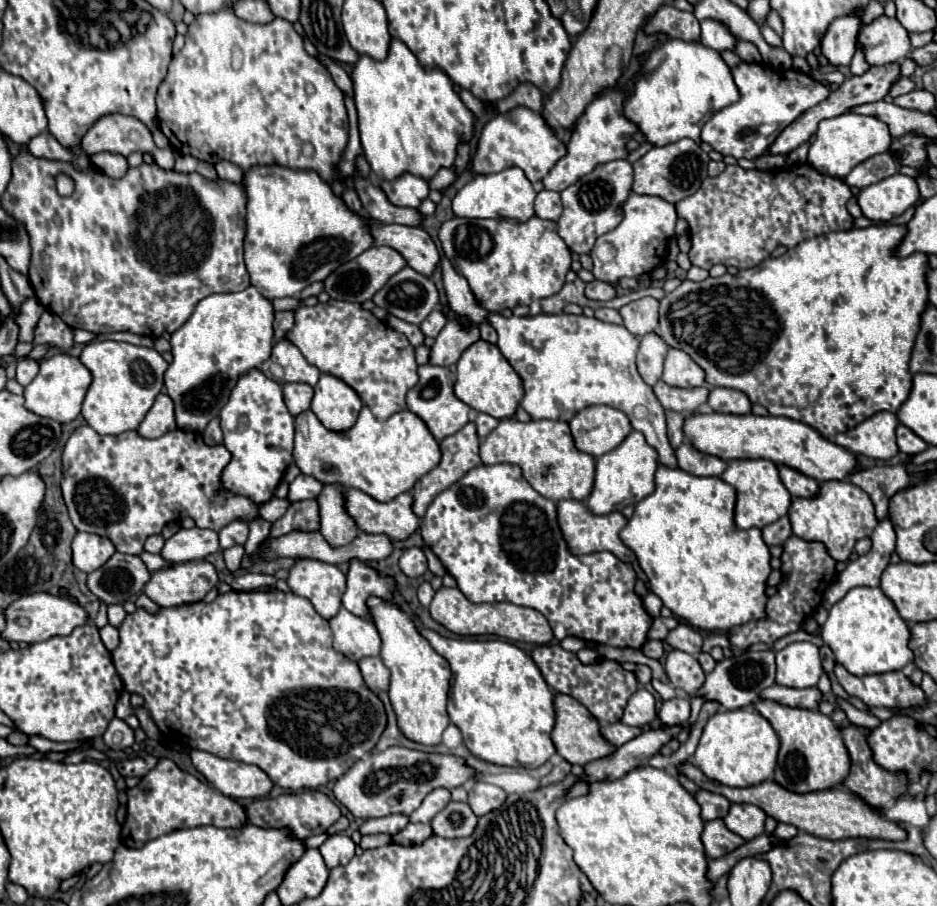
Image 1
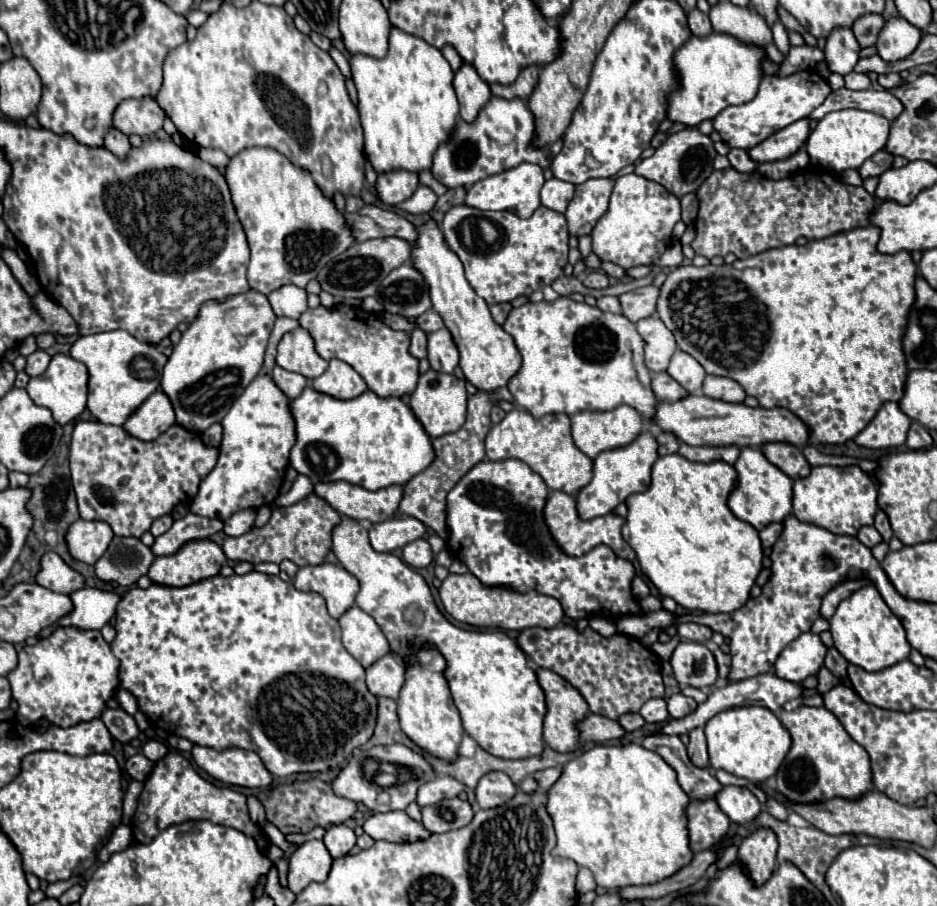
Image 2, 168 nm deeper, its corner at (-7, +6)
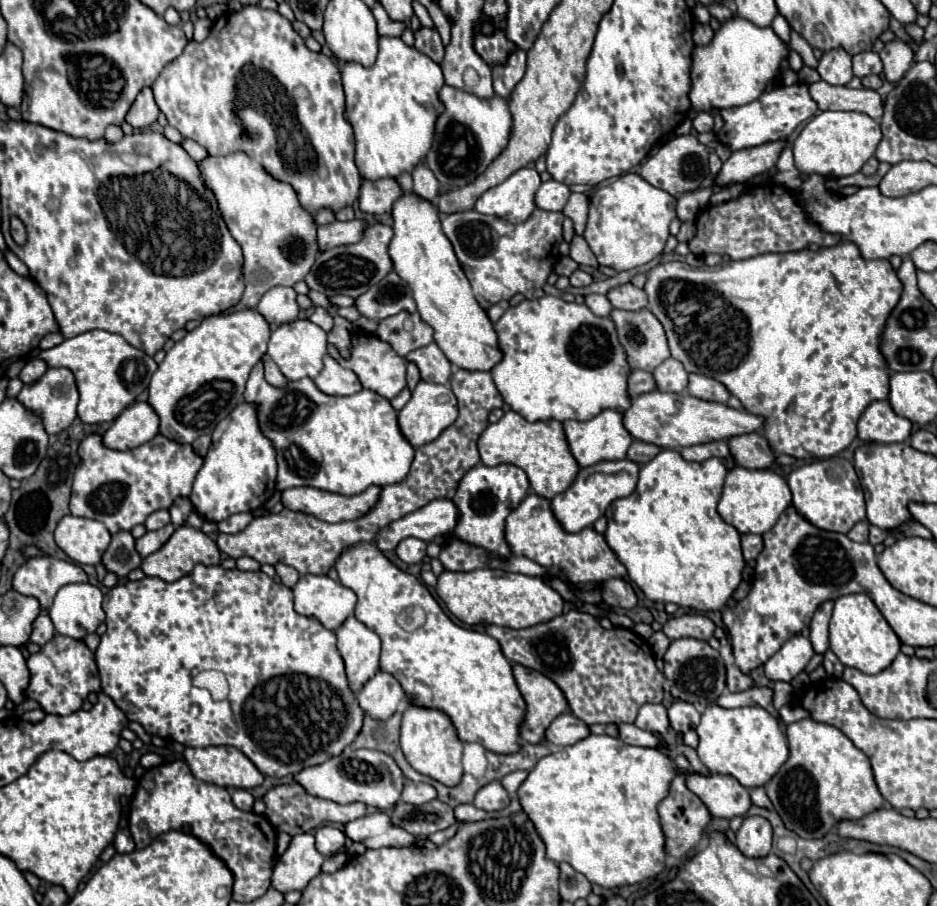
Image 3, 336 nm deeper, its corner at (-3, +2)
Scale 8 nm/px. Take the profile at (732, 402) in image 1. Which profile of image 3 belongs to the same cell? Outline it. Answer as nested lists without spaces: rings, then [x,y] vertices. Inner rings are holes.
[[[691,373],[691,375],[689,375],[687,391],[689,391],[693,397],[705,399],[705,401],[727,403],[727,399],[729,399],[729,391],[725,389],[725,385],[721,385],[719,381],[711,379],[711,377],[697,375],[697,373]]]

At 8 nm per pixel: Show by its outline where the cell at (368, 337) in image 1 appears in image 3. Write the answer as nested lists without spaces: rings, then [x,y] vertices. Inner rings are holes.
[[[355,333],[355,335],[353,335],[353,353],[351,353],[351,359],[339,357],[339,353],[337,353],[337,349],[335,349],[333,345],[329,345],[327,351],[329,351],[329,355],[333,355],[343,367],[347,367],[347,369],[353,371],[353,373],[359,377],[359,381],[361,381],[361,385],[363,385],[365,389],[375,391],[375,393],[379,393],[379,395],[385,397],[385,399],[393,399],[393,397],[397,397],[397,395],[405,389],[405,359],[399,357],[399,355],[391,349],[391,345],[387,345],[385,341],[379,341],[375,335]]]

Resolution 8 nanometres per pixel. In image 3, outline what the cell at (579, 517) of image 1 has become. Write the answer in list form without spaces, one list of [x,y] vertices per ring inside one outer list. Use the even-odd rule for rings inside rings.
[[[539,495],[525,497],[509,513],[505,541],[511,547],[511,555],[523,555],[547,569],[559,569],[569,583],[603,583],[613,577],[627,577],[627,569],[615,557],[603,535],[595,533],[591,527],[579,533],[565,533],[551,513],[549,501]]]

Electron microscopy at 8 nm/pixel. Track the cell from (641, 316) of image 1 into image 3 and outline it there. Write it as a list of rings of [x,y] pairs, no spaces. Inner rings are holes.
[[[627,283],[627,285],[619,285],[615,289],[611,289],[607,293],[607,299],[611,301],[613,307],[617,309],[625,309],[625,311],[639,311],[643,307],[647,307],[647,295],[643,289]]]

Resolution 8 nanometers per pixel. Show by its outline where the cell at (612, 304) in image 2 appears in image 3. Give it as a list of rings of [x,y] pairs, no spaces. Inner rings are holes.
[[[593,293],[593,295],[587,295],[585,297],[585,305],[599,317],[607,317],[611,313],[611,303],[607,301],[605,295],[599,295],[599,293]]]

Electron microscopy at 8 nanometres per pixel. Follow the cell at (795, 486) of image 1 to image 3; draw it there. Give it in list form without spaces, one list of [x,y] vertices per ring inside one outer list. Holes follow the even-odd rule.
[[[745,433],[727,439],[731,457],[739,467],[745,469],[767,469],[775,467],[775,453],[761,433]]]

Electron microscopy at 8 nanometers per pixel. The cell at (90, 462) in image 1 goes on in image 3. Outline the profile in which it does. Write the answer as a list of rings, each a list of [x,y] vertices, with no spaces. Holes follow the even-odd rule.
[[[89,435],[79,445],[81,463],[73,477],[71,515],[97,519],[107,525],[111,533],[131,531],[135,525],[157,511],[167,509],[177,497],[189,497],[195,475],[199,473],[203,459],[191,445],[169,441],[163,435],[155,435],[151,441],[129,449],[113,451],[101,443],[101,435]]]

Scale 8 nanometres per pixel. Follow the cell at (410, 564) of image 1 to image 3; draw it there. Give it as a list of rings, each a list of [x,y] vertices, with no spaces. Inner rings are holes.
[[[407,537],[397,545],[397,555],[399,559],[403,559],[405,563],[421,563],[425,559],[425,547],[427,543],[415,537]]]

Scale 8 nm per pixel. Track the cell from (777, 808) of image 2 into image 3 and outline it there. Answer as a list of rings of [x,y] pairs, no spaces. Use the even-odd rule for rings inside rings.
[[[755,787],[755,791],[751,789],[749,793],[751,793],[751,801],[753,801],[755,805],[759,805],[759,807],[767,807],[767,809],[773,809],[773,805],[771,805],[769,797],[765,795],[765,789],[763,789],[763,787]]]

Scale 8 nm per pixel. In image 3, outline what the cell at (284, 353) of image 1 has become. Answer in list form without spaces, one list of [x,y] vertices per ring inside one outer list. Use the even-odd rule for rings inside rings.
[[[295,319],[291,323],[279,325],[271,333],[267,353],[271,355],[271,359],[277,363],[279,371],[287,379],[291,379],[291,381],[297,381],[303,377],[315,379],[319,375],[319,371],[323,369],[323,355],[327,353],[327,333],[319,325],[311,323],[309,319]]]

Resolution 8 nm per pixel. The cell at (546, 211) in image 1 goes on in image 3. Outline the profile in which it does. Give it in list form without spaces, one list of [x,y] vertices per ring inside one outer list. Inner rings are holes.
[[[551,179],[551,181],[541,183],[541,187],[537,189],[535,203],[539,209],[545,209],[545,211],[561,211],[565,207],[569,195],[571,195],[571,191],[567,185]]]

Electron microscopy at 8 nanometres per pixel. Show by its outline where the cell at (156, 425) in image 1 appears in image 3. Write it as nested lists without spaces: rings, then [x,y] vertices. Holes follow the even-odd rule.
[[[145,401],[129,405],[101,435],[103,445],[117,451],[127,451],[151,441],[157,435],[159,417]]]

